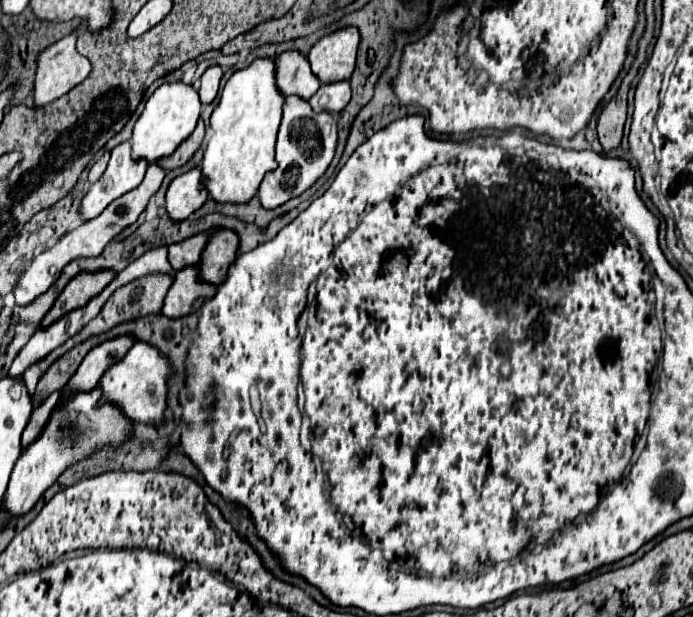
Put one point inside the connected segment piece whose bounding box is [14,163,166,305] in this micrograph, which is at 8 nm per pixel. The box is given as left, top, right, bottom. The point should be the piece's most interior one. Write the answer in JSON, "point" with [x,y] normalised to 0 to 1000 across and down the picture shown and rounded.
{"point":[127,387]}

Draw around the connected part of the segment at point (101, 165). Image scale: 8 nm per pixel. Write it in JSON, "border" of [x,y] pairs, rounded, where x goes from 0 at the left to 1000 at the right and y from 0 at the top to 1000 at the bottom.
{"border":[[[153,245],[153,248],[130,271],[130,280],[127,280],[127,293],[130,293],[130,297],[139,297],[139,293],[144,290],[144,284],[150,280],[150,274],[153,274],[153,267],[156,267],[156,258],[159,258],[159,248]]]}

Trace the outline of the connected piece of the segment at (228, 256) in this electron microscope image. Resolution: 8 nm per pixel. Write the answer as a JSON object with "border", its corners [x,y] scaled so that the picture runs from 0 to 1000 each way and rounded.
{"border":[[[315,374],[300,391],[289,420],[289,452],[317,462],[329,449],[329,436],[341,423],[346,384],[338,374]]]}

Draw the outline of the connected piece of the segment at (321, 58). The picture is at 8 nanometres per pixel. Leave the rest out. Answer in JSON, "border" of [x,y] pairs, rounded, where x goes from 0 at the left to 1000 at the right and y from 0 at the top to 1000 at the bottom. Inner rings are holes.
{"border":[[[508,41],[485,47],[453,70],[444,86],[444,99],[462,135],[505,128],[514,102],[517,70],[519,53]]]}

